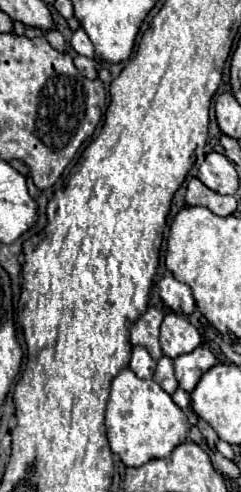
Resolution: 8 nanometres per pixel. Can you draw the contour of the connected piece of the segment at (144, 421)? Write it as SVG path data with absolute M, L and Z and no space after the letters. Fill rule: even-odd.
M125 368L113 378L105 428L111 452L115 452L125 466L137 468L149 460L167 458L175 446L185 442L189 424L181 408L155 380L141 380L133 370Z

